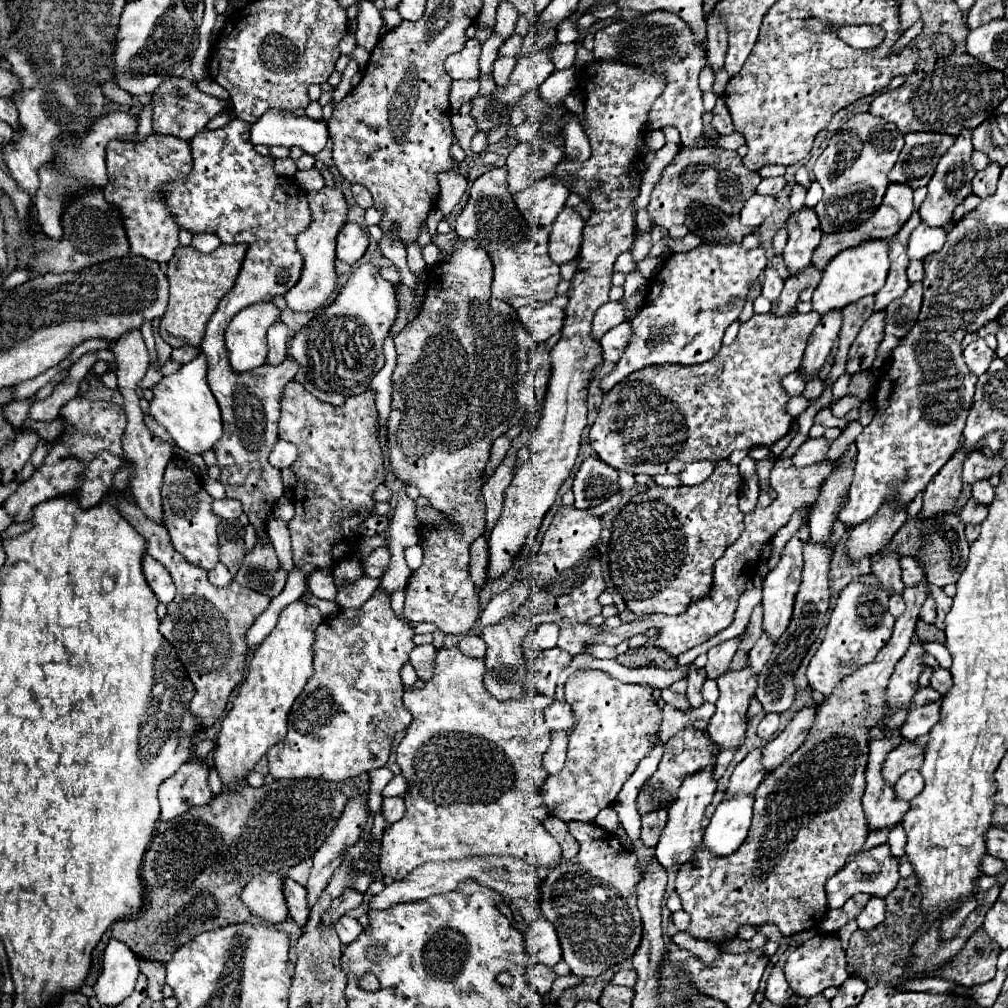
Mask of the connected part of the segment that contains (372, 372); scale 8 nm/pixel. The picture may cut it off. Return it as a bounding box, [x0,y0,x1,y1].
[290,264,396,406]

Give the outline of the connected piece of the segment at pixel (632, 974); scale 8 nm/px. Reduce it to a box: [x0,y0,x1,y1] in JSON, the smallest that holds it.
[612,970,638,988]

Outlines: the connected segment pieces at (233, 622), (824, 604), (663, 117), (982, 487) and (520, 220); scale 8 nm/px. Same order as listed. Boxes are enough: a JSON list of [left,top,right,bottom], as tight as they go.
[[118,488,270,728],[756,522,846,712],[594,10,704,148],[972,480,994,504],[456,168,562,302]]

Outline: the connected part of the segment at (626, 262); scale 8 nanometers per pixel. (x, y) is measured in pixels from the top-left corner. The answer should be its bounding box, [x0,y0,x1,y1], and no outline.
[614,250,636,274]

